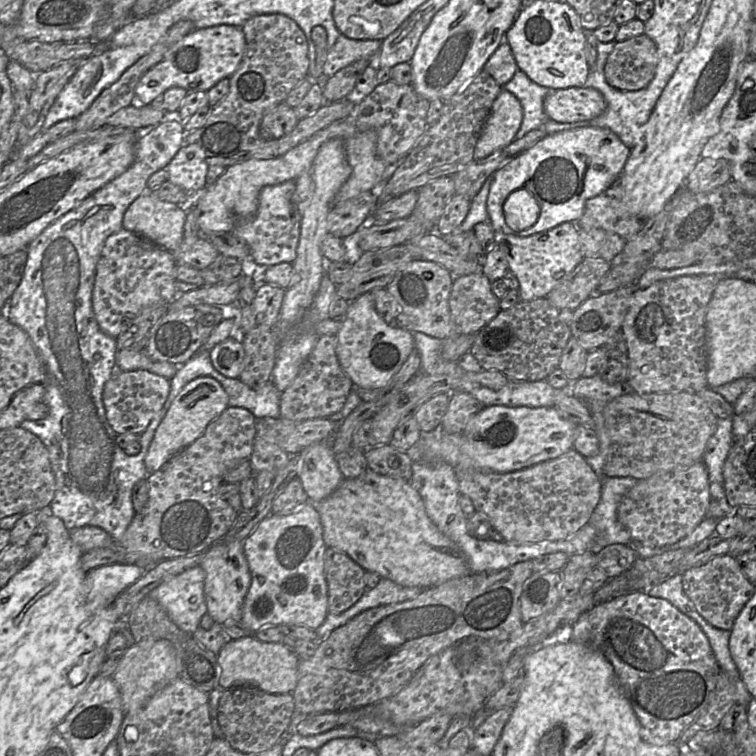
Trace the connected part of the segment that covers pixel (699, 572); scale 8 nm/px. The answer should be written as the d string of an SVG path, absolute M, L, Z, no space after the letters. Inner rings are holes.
M730 554L717 556L703 565L682 573L683 591L697 612L712 626L730 630L735 619L754 594L754 584L741 570L736 558Z

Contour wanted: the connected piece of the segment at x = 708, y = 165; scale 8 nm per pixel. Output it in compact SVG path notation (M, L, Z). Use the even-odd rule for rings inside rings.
M701 158L689 174L685 186L694 194L706 193L731 180L731 168L727 160Z

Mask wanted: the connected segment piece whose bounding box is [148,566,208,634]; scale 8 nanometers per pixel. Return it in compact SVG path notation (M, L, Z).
M195 566L163 582L148 596L155 599L166 610L171 620L181 630L193 634L200 626L204 614L208 613L204 588L205 571L201 566Z

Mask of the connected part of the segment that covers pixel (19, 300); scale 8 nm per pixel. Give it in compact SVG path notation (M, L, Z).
M163 120L151 129L138 132L132 165L52 222L31 241L27 247L27 262L22 280L6 304L6 316L28 334L45 367L46 391L43 402L48 405L49 414L37 421L26 419L20 427L36 435L48 450L55 477L55 495L50 503L50 511L63 521L68 530L96 526L109 533L113 539L122 537L136 514L132 502L133 487L148 476L145 456L159 423L169 410L164 410L160 417L157 413L140 435L141 450L137 455L130 456L119 447L116 442L117 434L107 421L102 398L106 382L116 371L117 341L100 329L93 312L92 292L96 265L105 240L123 228L125 211L137 197L145 193L149 177L167 167L183 146L185 135L183 123L177 120Z

